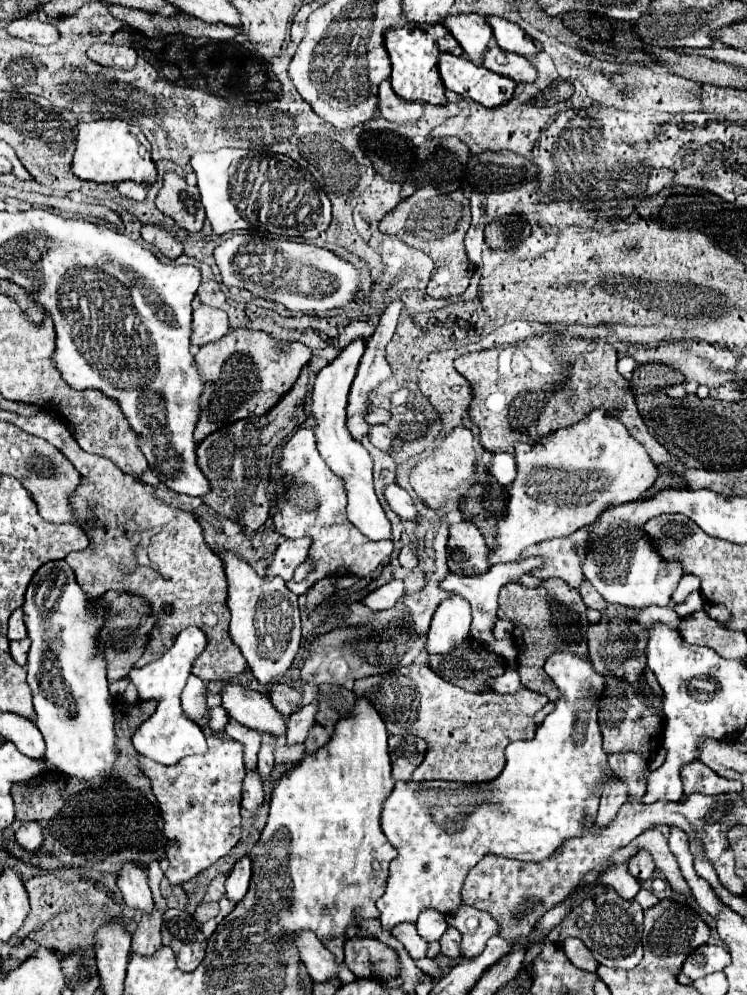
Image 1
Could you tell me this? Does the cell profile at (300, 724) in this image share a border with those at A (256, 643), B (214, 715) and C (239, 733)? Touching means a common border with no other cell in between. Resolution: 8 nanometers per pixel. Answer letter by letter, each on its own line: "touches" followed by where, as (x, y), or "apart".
A: apart
B: apart
C: apart

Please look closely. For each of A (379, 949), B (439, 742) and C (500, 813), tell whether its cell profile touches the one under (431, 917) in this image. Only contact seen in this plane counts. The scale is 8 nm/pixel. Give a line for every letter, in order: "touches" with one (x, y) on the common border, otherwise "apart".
A: apart
B: apart
C: touches (430, 907)

